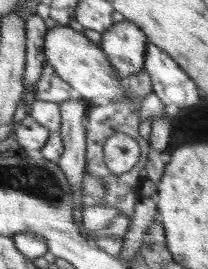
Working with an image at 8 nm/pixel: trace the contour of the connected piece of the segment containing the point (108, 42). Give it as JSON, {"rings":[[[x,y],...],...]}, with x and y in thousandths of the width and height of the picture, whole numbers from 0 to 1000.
{"rings":[[[611,67],[495,130],[490,178],[563,253],[587,305],[683,275],[707,253],[716,160],[712,130],[673,89]]]}

